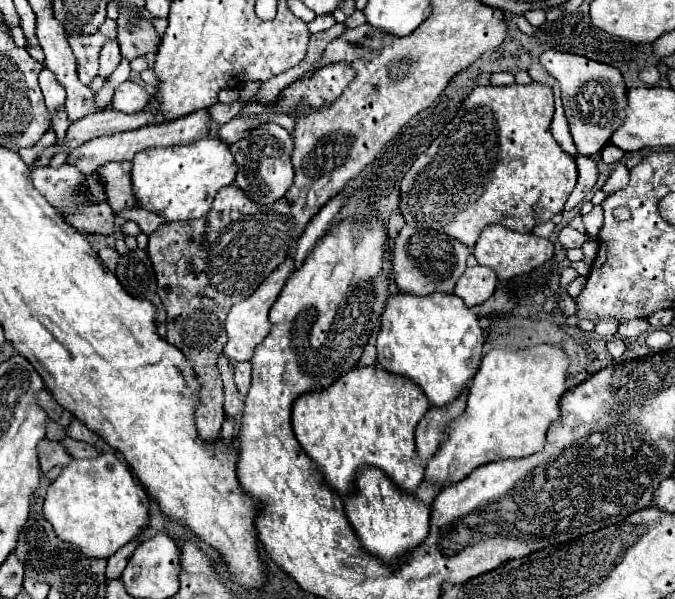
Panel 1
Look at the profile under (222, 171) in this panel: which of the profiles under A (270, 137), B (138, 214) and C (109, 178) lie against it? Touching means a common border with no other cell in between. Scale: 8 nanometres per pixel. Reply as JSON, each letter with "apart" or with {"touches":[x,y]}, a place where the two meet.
{"A":{"touches":[235,163]},"B":{"touches":[153,212]},"C":{"touches":[130,185]}}

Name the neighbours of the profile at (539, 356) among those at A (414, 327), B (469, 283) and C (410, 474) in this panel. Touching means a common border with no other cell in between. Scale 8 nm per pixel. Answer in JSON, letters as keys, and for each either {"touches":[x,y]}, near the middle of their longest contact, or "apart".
{"A":{"touches":[477,370]},"B":"apart","C":{"touches":[424,472]}}

